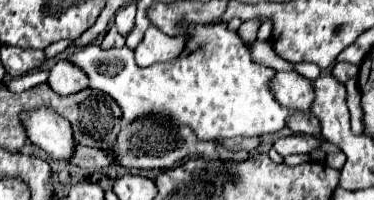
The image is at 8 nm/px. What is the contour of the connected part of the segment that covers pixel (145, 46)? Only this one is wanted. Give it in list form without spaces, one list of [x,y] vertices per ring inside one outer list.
[[[149,27],[145,31],[143,41],[133,51],[135,53],[135,63],[139,67],[149,67],[153,63],[171,61],[171,59],[181,55],[183,47],[185,47],[185,39],[183,37],[167,37],[159,29]]]

